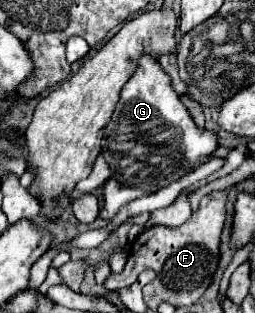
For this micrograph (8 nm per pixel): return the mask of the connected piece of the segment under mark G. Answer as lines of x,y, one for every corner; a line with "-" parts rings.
143,55
139,59
139,67
135,71
135,75
127,81
127,85
121,91
121,101
115,107
113,119
105,129
105,137
101,143
101,153
105,157
105,161
109,163
111,169
111,177
129,177
129,179
107,179
103,185
103,197
105,199
104,207
99,210
99,218
111,220
123,205
151,195
179,179
183,179
185,175
193,173
195,169
199,169
203,165
203,159
209,159
219,147
219,135
207,129
201,129
195,125
191,113
185,109
185,105
179,101
179,95
173,91
171,87
171,79
169,75
163,73
163,69
159,67
159,63
153,57

